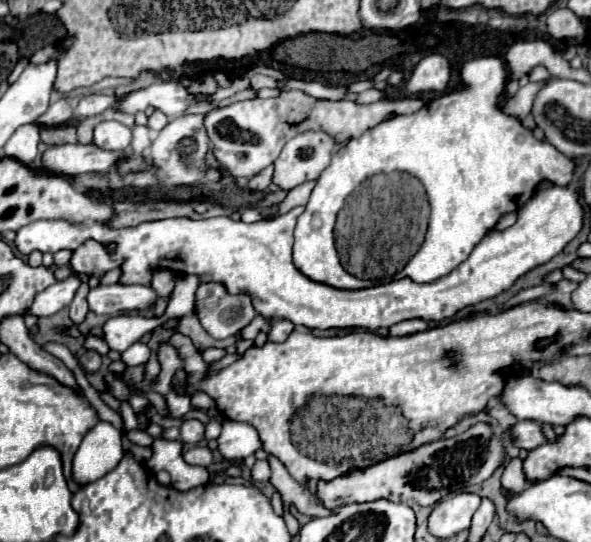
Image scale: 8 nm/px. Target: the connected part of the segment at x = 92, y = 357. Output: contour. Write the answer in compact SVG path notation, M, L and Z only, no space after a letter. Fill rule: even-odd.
M95 350L83 352L83 354L79 356L79 360L81 360L81 364L83 364L89 372L95 372L95 370L101 368L101 354L95 352Z

